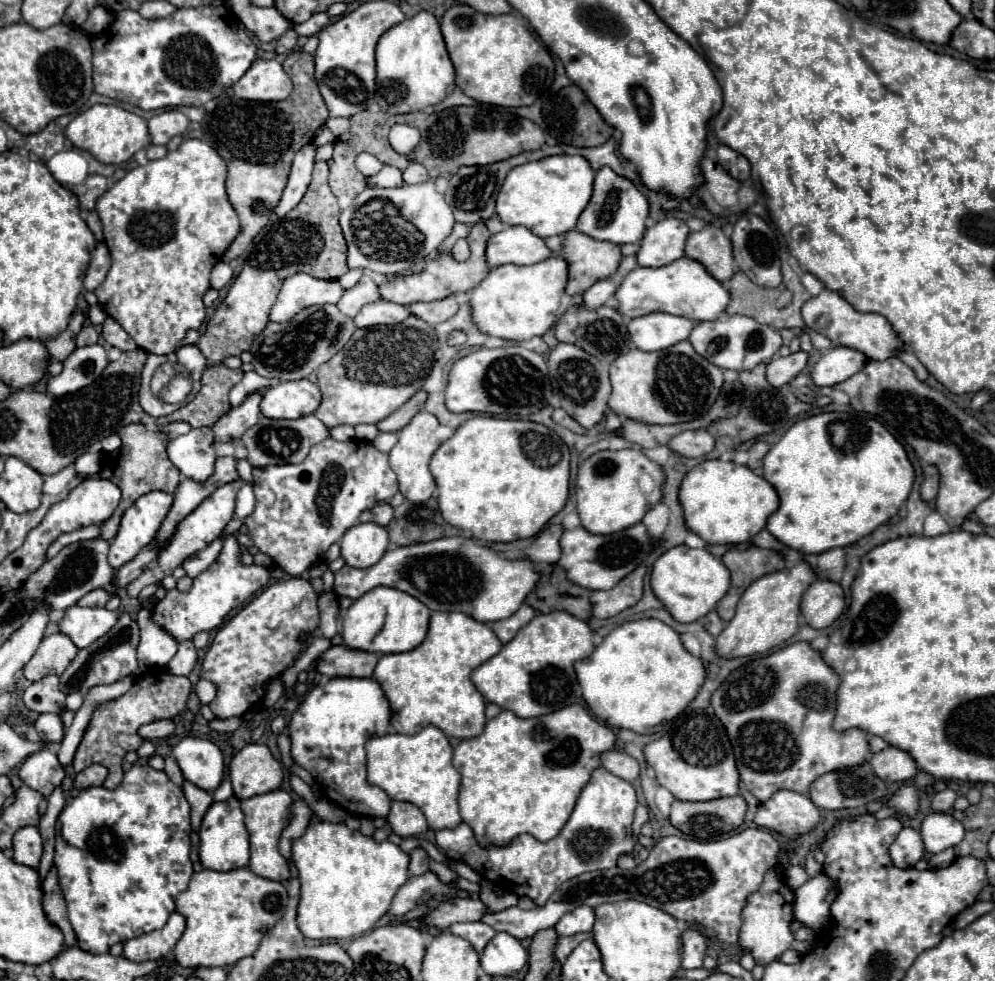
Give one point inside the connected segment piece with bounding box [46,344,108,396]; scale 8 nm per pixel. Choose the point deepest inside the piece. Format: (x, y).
(84, 365)

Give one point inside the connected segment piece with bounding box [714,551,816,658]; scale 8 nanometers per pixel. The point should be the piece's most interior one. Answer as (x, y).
(768, 612)

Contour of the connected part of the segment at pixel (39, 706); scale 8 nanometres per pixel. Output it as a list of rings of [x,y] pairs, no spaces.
[[[46,676],[38,682],[32,682],[26,692],[22,694],[22,700],[28,710],[34,712],[54,712],[62,714],[64,712],[64,700],[66,694],[60,692],[58,688],[58,676]]]

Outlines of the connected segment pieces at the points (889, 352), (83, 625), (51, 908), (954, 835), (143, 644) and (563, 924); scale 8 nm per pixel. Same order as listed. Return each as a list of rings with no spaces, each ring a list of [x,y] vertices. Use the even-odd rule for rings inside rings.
[[[824,288],[818,296],[812,296],[810,300],[804,302],[802,320],[804,320],[806,328],[830,338],[834,344],[860,350],[870,360],[882,360],[882,358],[896,356],[896,350],[904,348],[902,340],[894,334],[894,330],[890,328],[890,324],[884,316],[858,312],[850,306],[850,302],[846,302],[846,298],[842,298],[840,292],[832,292],[828,288]]]
[[[70,606],[64,610],[62,618],[56,622],[58,630],[66,634],[76,648],[86,648],[94,640],[102,638],[114,624],[118,616],[106,608],[82,608]]]
[[[56,868],[50,870],[50,874],[46,876],[46,880],[42,882],[42,892],[44,892],[44,898],[42,898],[42,908],[46,912],[46,918],[58,926],[64,934],[64,946],[70,948],[74,942],[76,942],[76,934],[66,918],[66,902],[62,898],[62,892],[60,892],[60,886],[58,886],[58,878],[56,878]]]
[[[934,812],[924,818],[920,834],[926,844],[926,852],[938,854],[938,852],[962,842],[964,826],[956,818],[952,818],[950,814]]]
[[[150,610],[138,612],[140,626],[140,646],[138,646],[138,666],[144,672],[150,666],[166,666],[178,650],[178,642],[152,622]]]
[[[578,906],[574,908],[572,912],[564,914],[558,924],[554,926],[556,934],[558,936],[574,936],[574,934],[580,934],[580,932],[590,932],[592,926],[594,926],[594,908],[590,906]]]

